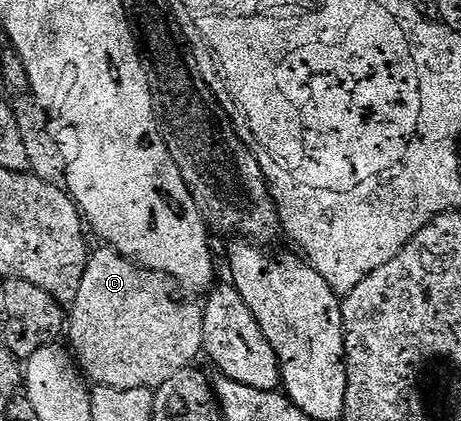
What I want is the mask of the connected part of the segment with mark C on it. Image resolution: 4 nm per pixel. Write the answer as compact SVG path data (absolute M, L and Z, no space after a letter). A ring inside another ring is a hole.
M101 246L101 249L94 251L89 257L89 264L85 267L83 280L77 291L77 297L73 299L71 311L67 316L67 331L69 330L69 340L73 343L72 355L75 357L80 371L94 385L102 388L114 388L115 390L135 390L136 388L159 389L164 386L175 374L179 374L187 367L194 363L193 360L198 355L202 355L205 343L203 342L203 318L205 317L202 305L196 304L193 300L185 300L186 293L183 291L181 284L166 272L157 271L151 268L142 267L140 264L129 260L128 257L122 256L111 246Z

